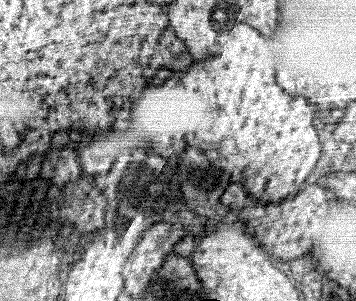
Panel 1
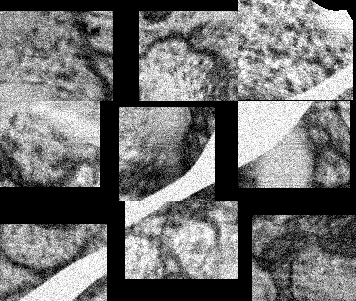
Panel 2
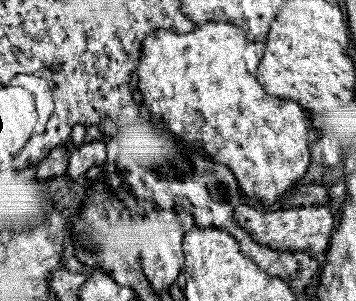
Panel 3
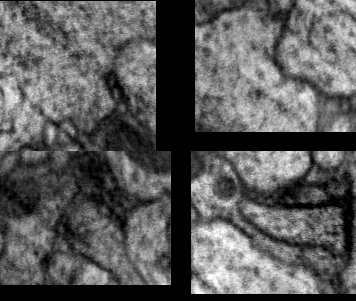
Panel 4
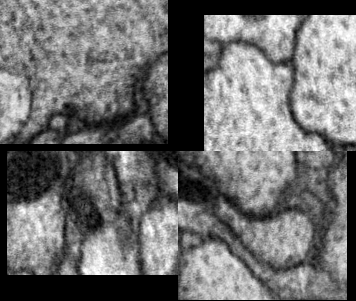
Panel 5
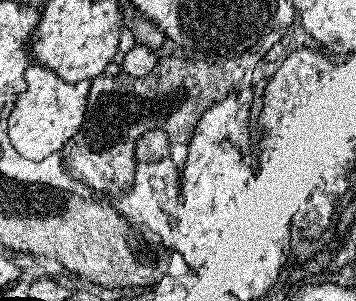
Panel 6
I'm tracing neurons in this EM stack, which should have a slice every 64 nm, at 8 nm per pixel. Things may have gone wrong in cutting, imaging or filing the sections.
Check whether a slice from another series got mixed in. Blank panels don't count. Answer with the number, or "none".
6

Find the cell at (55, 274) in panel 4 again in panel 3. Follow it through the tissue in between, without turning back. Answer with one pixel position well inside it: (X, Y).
(65, 283)

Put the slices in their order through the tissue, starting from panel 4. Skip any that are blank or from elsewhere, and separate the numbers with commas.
4, 3, 5, 2, 1

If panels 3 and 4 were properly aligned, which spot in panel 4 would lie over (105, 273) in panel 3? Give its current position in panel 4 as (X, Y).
(90, 257)

